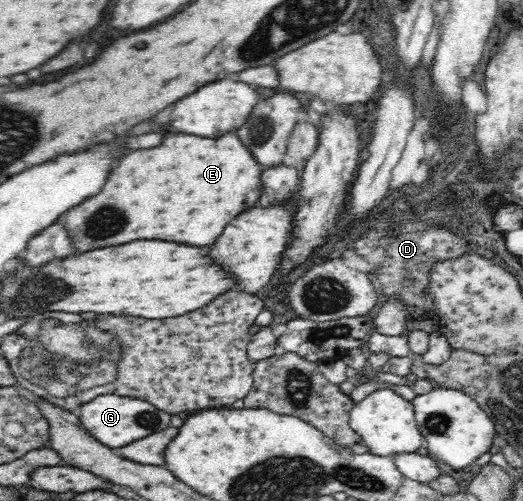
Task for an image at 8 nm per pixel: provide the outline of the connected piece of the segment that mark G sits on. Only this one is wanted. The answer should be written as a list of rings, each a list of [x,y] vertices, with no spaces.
[[[105,394],[97,396],[93,401],[80,405],[77,409],[81,425],[99,441],[99,444],[117,449],[130,445],[137,439],[143,439],[155,431],[169,427],[169,413],[157,409],[148,401],[120,395]]]

